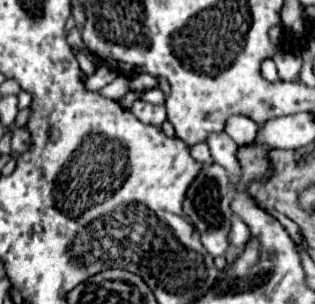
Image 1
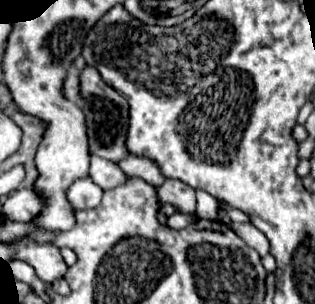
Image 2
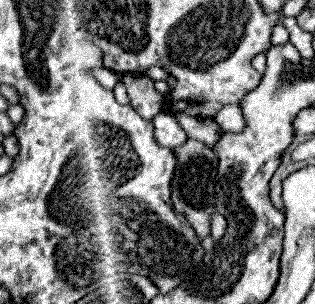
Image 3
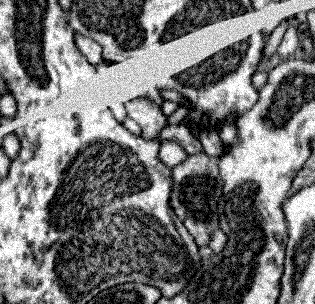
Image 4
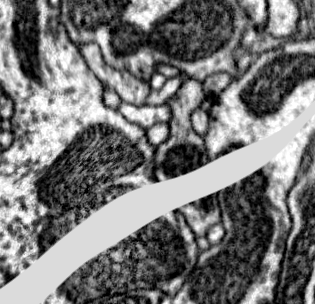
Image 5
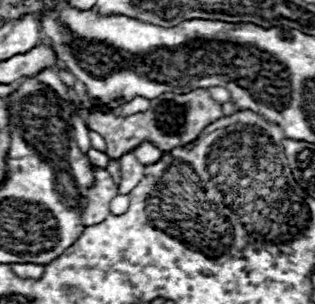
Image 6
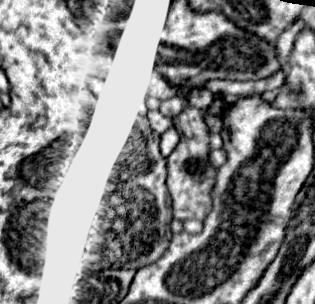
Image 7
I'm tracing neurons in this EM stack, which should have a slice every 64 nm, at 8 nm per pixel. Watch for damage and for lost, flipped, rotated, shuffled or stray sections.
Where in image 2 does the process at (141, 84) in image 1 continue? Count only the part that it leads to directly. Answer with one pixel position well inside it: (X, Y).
(175, 220)

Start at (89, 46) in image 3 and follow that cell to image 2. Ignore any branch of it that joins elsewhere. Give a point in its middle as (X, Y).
(250, 235)

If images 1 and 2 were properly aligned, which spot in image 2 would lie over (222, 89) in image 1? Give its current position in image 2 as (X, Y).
(108, 227)

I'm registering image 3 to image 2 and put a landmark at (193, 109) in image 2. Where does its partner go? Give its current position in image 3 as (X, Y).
(111, 182)

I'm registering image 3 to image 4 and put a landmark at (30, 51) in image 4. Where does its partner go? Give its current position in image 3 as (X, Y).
(36, 67)

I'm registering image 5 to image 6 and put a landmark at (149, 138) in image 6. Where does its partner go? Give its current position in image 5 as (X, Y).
(167, 137)

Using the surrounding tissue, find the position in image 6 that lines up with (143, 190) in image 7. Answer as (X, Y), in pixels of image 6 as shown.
(204, 163)

